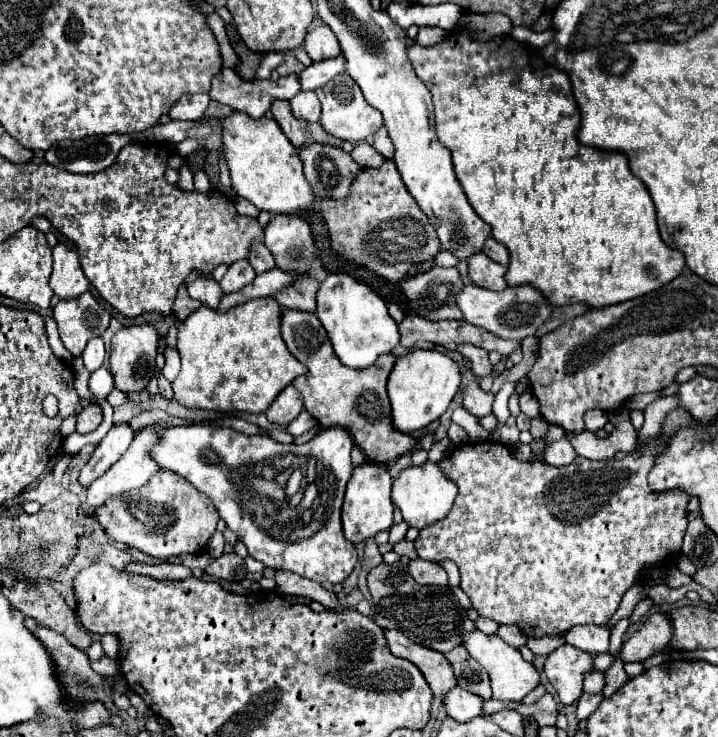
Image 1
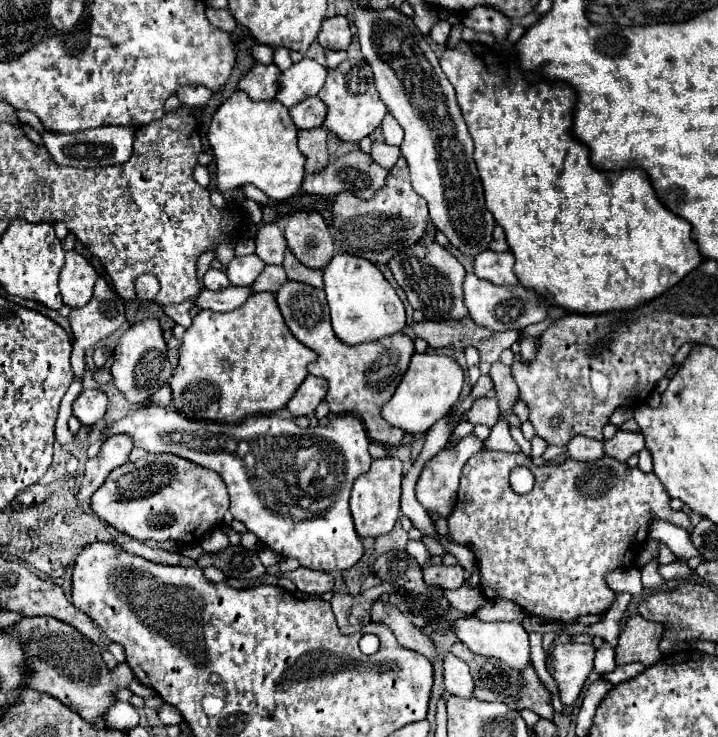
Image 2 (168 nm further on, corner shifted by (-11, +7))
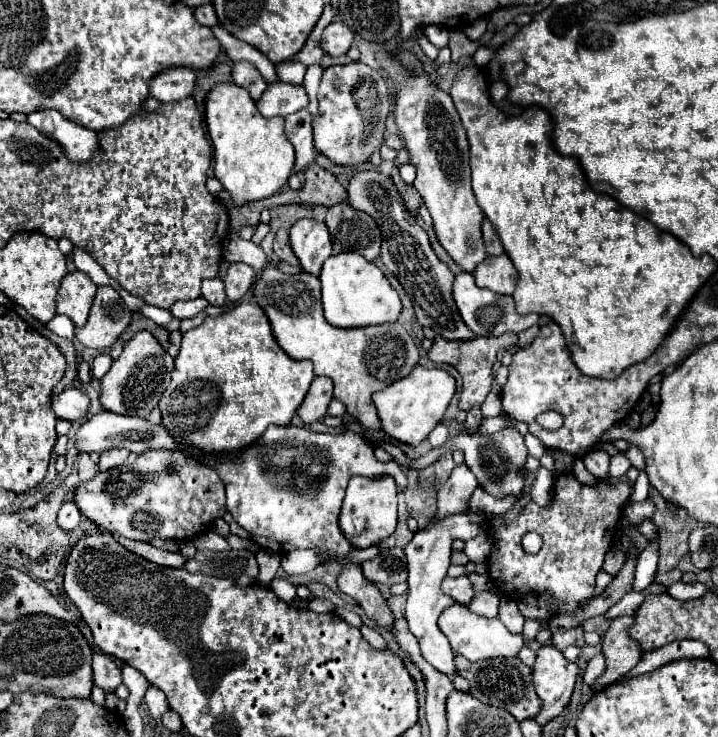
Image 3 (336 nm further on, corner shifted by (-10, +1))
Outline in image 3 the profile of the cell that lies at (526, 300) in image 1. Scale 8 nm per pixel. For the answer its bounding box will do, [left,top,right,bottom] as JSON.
[453,273,539,335]

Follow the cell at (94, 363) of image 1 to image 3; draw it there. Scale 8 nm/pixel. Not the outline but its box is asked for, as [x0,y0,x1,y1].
[91,353,113,379]

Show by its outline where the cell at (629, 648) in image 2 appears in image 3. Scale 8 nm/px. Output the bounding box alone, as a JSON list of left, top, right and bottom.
[591,615,641,691]

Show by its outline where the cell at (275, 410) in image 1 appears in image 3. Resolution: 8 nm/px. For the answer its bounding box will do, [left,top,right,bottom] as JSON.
[297,377,333,425]

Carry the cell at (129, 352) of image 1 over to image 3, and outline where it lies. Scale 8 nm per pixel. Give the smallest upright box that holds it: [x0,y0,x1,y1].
[99,331,173,419]

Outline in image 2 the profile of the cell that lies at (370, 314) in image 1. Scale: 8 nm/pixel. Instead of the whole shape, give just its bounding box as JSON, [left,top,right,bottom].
[324,255,406,347]

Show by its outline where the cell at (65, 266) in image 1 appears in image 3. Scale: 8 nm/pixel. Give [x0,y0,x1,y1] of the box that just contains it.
[55,271,97,327]

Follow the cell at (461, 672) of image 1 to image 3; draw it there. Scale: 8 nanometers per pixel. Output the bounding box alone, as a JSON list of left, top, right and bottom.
[455,657,539,721]

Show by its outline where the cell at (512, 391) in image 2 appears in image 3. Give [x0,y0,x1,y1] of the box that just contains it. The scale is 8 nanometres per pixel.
[445,429,527,497]

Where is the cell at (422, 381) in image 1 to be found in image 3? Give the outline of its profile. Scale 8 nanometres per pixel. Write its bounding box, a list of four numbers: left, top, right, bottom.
[373,367,455,445]

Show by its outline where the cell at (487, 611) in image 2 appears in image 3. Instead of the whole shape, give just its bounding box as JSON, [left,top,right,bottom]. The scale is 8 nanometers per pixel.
[499,597,525,633]

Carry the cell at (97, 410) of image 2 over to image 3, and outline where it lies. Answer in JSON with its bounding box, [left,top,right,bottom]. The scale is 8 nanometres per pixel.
[51,387,89,421]

